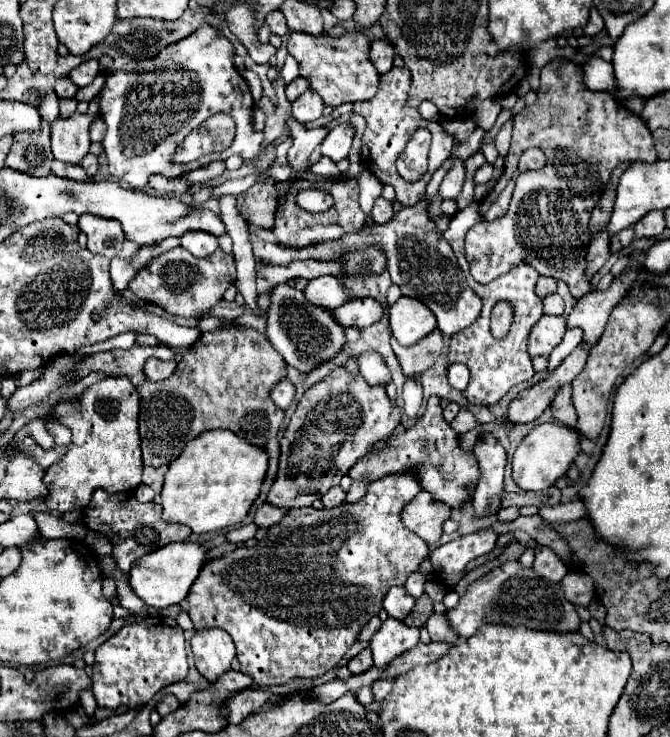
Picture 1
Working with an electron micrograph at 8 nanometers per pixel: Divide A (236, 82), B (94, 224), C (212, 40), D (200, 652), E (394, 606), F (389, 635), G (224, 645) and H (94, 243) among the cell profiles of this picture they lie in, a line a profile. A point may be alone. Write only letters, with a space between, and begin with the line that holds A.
A C
B H
D G
E
F

